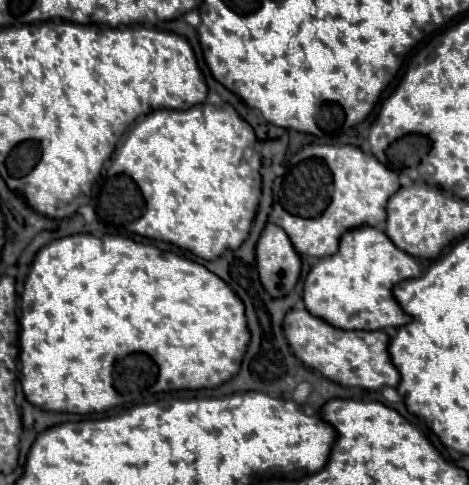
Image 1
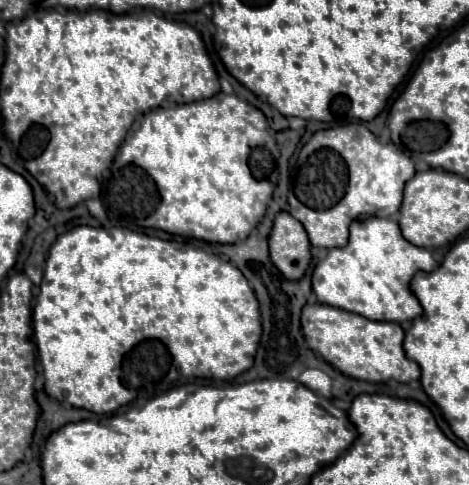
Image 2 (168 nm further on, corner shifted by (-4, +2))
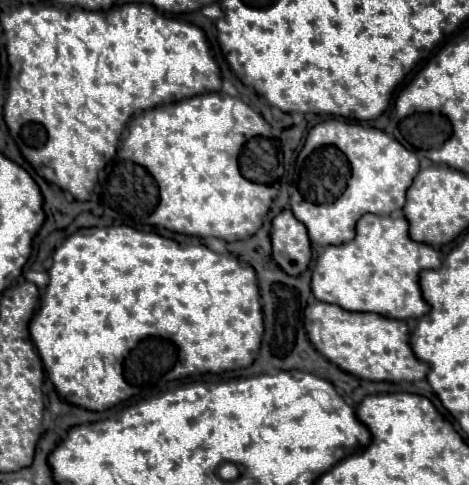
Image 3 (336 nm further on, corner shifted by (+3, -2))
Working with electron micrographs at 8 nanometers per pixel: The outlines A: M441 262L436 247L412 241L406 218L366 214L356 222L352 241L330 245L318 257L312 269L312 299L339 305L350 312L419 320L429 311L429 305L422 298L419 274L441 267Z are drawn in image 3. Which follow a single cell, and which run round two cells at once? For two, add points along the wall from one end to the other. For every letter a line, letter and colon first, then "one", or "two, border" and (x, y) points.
A: one

